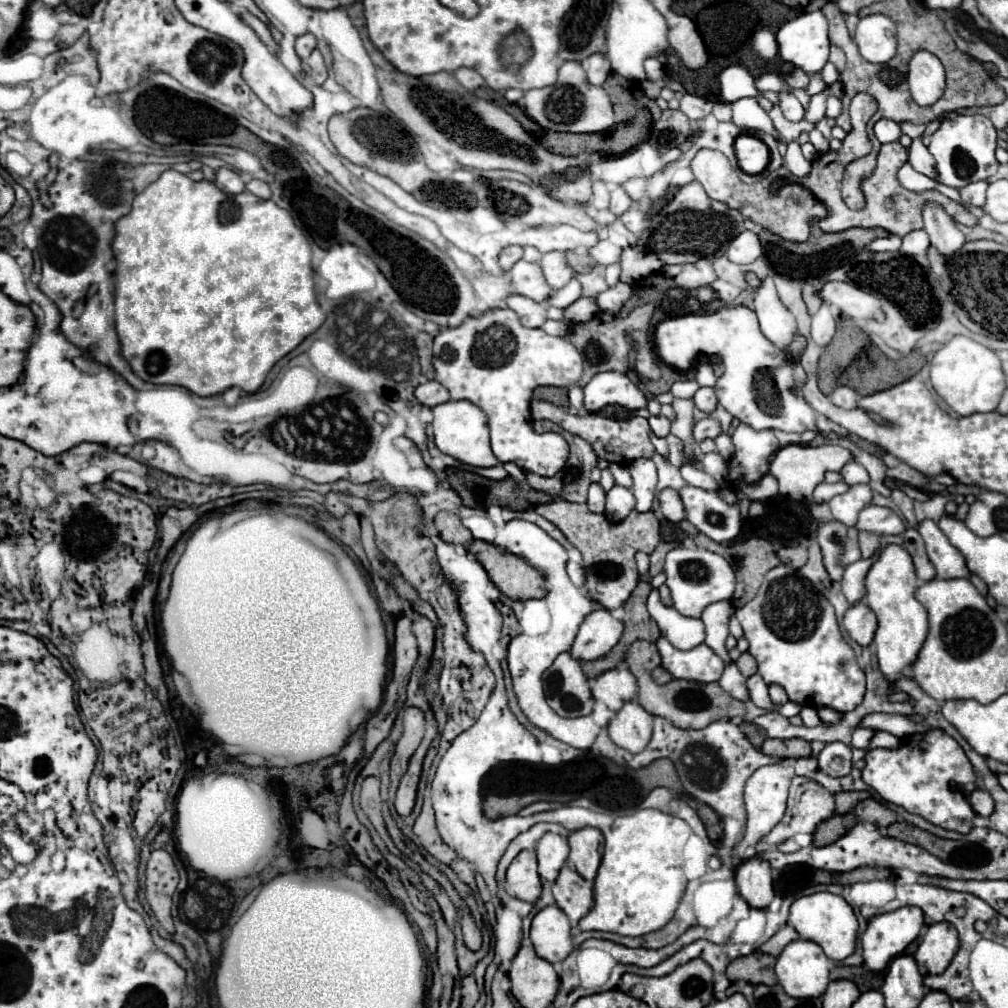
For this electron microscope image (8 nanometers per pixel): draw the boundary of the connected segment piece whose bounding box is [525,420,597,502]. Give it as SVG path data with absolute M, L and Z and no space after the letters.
M549 420L533 422L533 428L539 432L561 434L567 440L571 452L569 452L569 460L563 466L563 470L559 470L553 478L525 474L529 486L535 490L541 490L541 492L547 492L551 496L563 498L567 502L587 502L587 488L591 484L589 474L597 466L597 456L595 456L591 444L575 434L565 432L555 422L549 422Z

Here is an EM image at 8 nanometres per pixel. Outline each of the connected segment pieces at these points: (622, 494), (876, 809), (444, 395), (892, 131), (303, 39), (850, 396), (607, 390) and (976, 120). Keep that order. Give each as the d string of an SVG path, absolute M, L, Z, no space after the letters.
M615 484L615 486L607 492L605 516L607 516L611 522L623 520L633 508L635 508L635 496L633 496L631 490L627 490L627 488Z
M873 798L859 802L855 806L855 814L859 820L867 820L867 822L873 822L877 826L889 826L889 824L899 820L899 816L893 810L889 810L885 804L881 804Z
M429 380L425 384L419 384L415 388L415 396L421 404L433 408L437 404L443 404L449 400L449 390L445 386L441 386L437 380Z
M877 120L875 126L873 126L873 132L875 132L875 136L877 136L877 140L879 140L881 144L885 144L885 142L895 142L895 140L899 140L899 136L901 136L901 128L899 128L899 124L893 122L893 120Z
M303 34L303 36L299 36L297 42L295 42L295 52L297 52L297 56L299 56L301 60L307 60L315 46L317 46L317 38L315 38L313 34Z
M839 386L835 388L831 394L829 394L829 400L839 406L839 408L847 408L847 410L853 410L859 406L859 400L861 396L857 394L857 390L849 388L849 386Z
M601 372L583 388L583 408L587 412L599 412L603 406L619 404L629 410L639 410L647 406L645 394L621 372Z
M981 114L973 116L955 116L951 120L945 120L935 134L931 134L929 152L935 158L935 170L937 170L937 182L953 188L963 188L971 182L987 180L993 176L999 168L999 162L995 158L997 148L997 130L991 126L991 120Z

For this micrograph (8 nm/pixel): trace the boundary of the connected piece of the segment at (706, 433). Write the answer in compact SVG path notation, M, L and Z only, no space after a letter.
M707 416L707 418L703 418L703 420L699 420L699 422L695 424L693 436L695 436L697 442L701 442L701 440L705 440L705 438L717 438L721 432L723 432L723 430L721 430L719 420L715 420L713 416Z

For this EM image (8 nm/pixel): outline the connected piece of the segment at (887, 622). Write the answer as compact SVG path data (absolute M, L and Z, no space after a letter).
M897 544L887 546L881 550L877 562L871 566L867 578L867 606L875 612L879 626L875 630L875 656L879 662L879 670L885 676L887 682L897 682L903 678L903 670L909 668L915 660L917 654L929 634L929 624L927 624L927 612L921 602L915 600L915 590L917 590L917 576L915 568L911 566L911 556L907 550L903 550Z

